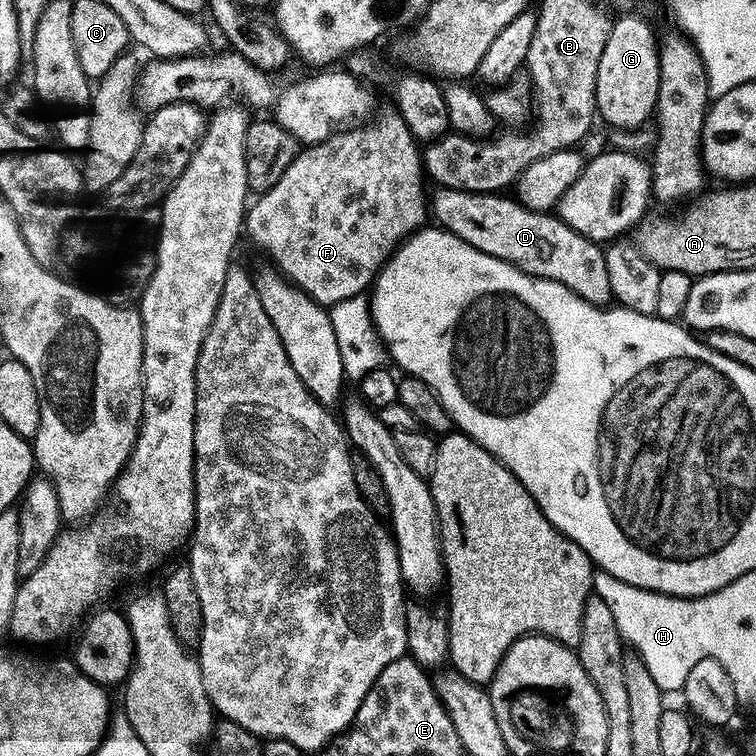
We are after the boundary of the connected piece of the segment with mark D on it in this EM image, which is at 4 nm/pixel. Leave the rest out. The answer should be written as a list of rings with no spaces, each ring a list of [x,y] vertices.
[[[437,187],[436,193],[430,196],[430,212],[435,223],[445,232],[452,232],[460,236],[470,246],[474,246],[482,254],[490,254],[494,258],[504,260],[531,276],[546,278],[554,282],[562,282],[576,296],[597,306],[608,306],[613,303],[614,297],[610,286],[610,277],[607,270],[605,249],[595,244],[590,238],[578,234],[566,222],[560,220],[559,215],[551,211],[532,212],[520,204],[519,200],[508,194],[493,194],[491,192],[463,192],[453,188]]]

